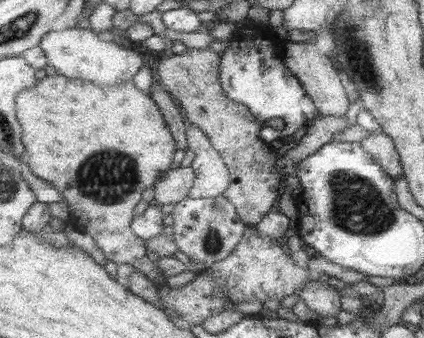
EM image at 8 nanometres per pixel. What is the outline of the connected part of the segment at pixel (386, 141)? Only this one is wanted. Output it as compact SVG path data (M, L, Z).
M382 130L374 131L369 138L361 140L361 146L394 179L405 177L400 154L396 150L394 140L387 133Z

